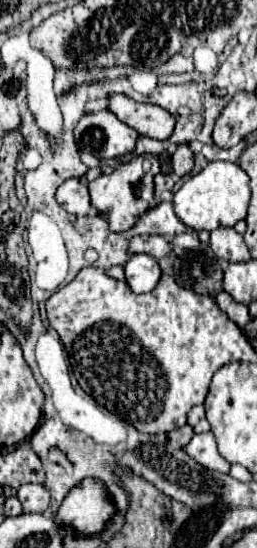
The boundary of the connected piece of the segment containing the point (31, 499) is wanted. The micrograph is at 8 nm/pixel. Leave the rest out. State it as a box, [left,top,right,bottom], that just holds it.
[17,485,49,513]

